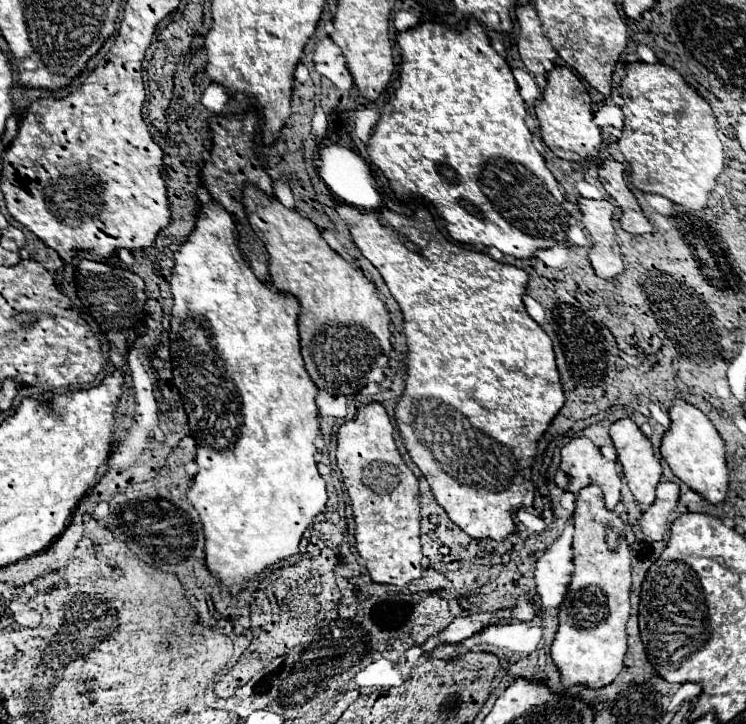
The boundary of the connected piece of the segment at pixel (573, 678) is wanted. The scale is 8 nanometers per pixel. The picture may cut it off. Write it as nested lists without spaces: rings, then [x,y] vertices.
[[[597,485],[581,489],[577,495],[577,509],[573,515],[575,537],[573,537],[573,577],[559,609],[559,629],[551,647],[553,663],[561,673],[563,687],[583,685],[589,689],[603,689],[617,679],[623,669],[623,659],[627,653],[627,621],[631,615],[631,557],[629,545],[625,541],[625,525],[617,513],[609,511],[603,501],[603,491]]]

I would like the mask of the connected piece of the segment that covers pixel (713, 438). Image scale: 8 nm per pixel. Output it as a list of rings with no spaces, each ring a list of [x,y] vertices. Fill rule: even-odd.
[[[675,401],[669,409],[671,429],[665,433],[661,443],[661,457],[689,489],[705,497],[711,505],[723,503],[729,487],[729,469],[725,461],[725,441],[705,417],[705,413],[685,401]]]

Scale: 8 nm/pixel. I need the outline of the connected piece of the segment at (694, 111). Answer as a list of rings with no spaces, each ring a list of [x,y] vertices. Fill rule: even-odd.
[[[663,63],[627,65],[627,75],[621,81],[621,89],[625,95],[625,103],[621,107],[625,113],[625,127],[619,139],[619,151],[631,165],[633,187],[643,193],[663,195],[687,209],[705,209],[715,187],[715,179],[725,167],[725,153],[717,137],[717,125],[709,103],[693,87],[689,87],[673,67]]]

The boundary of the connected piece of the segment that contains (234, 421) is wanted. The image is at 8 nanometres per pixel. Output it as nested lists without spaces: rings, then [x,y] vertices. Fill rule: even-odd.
[[[211,201],[209,205],[205,205],[197,211],[195,231],[187,237],[187,241],[175,253],[175,267],[173,267],[173,275],[169,281],[173,301],[175,301],[173,311],[171,311],[169,339],[171,339],[171,357],[173,357],[173,361],[171,361],[173,363],[173,381],[175,381],[177,389],[181,391],[185,413],[187,413],[189,425],[191,425],[191,435],[197,439],[197,447],[199,447],[197,457],[195,457],[199,463],[199,473],[193,477],[193,485],[189,489],[189,501],[193,503],[193,507],[199,511],[199,515],[203,519],[205,539],[207,539],[205,557],[207,557],[209,569],[221,581],[223,589],[231,591],[231,595],[237,597],[241,587],[247,583],[247,579],[253,579],[265,567],[275,565],[283,559],[293,557],[295,553],[299,553],[299,541],[301,541],[303,533],[307,531],[311,521],[319,513],[323,513],[323,509],[327,505],[327,491],[325,491],[325,481],[323,481],[323,477],[317,469],[317,461],[315,461],[317,449],[315,449],[313,441],[315,441],[315,437],[321,435],[319,421],[317,421],[319,409],[315,403],[319,389],[313,383],[313,379],[309,377],[305,363],[303,363],[303,355],[301,355],[299,327],[297,327],[297,317],[299,317],[299,309],[301,309],[299,299],[289,293],[281,293],[277,287],[255,277],[255,273],[247,265],[245,255],[241,253],[241,249],[237,245],[233,227],[235,227],[233,217],[217,201]]]

